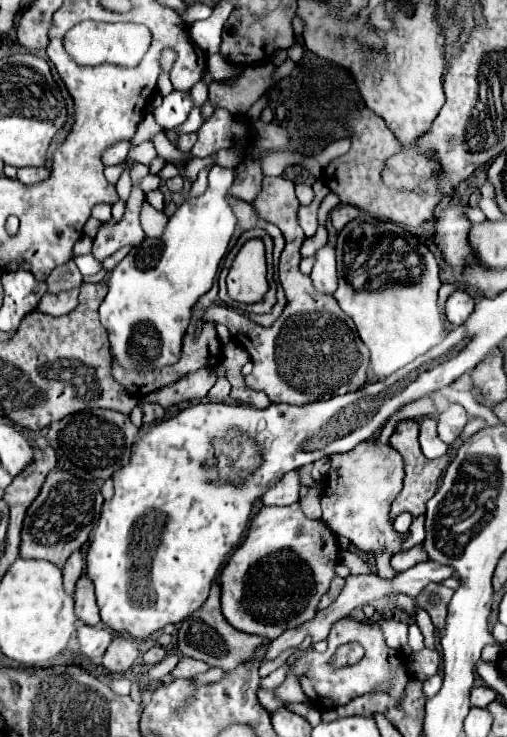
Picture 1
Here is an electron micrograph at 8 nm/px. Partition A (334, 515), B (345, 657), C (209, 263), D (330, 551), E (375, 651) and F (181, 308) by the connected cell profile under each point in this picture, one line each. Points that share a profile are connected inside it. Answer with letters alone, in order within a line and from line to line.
A
B
C F
D
E

